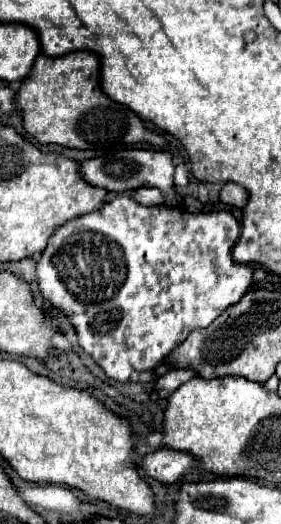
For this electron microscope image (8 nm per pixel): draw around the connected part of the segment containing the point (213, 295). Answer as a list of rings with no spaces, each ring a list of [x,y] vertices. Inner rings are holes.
[[[116,194],[112,200],[104,202],[100,210],[88,212],[80,218],[72,218],[50,236],[46,250],[42,252],[40,260],[36,262],[36,282],[42,292],[42,298],[48,300],[56,310],[64,312],[72,324],[72,328],[78,334],[78,344],[86,354],[92,356],[92,360],[106,372],[108,378],[126,382],[132,372],[142,370],[154,370],[168,352],[172,352],[176,346],[180,346],[188,334],[196,328],[206,328],[212,324],[228,306],[236,304],[252,284],[252,272],[254,268],[248,264],[234,262],[232,248],[240,236],[240,224],[230,212],[210,212],[210,214],[190,214],[184,208],[170,208],[170,206],[140,206],[136,204],[128,194]]]

